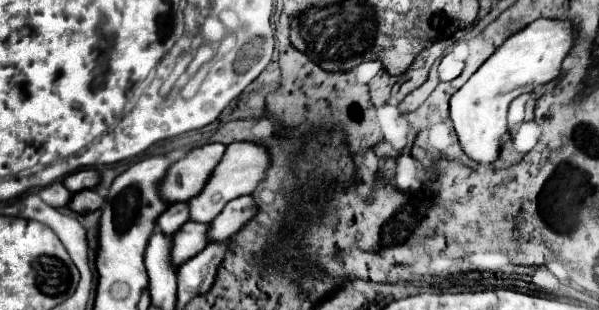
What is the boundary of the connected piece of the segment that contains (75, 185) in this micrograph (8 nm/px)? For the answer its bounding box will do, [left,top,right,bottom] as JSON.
[61,168,99,192]

